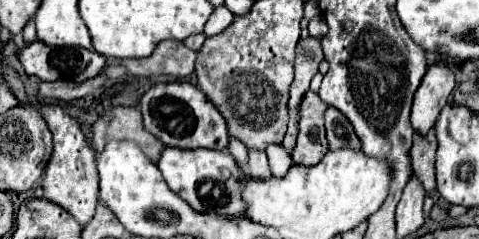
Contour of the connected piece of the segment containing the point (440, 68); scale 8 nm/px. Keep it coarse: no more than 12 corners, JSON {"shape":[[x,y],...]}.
{"shape":[[428,67],[412,105],[412,127],[426,135],[448,103],[454,73]]}

